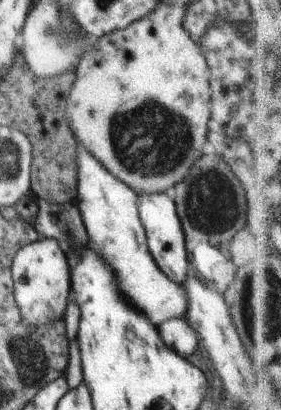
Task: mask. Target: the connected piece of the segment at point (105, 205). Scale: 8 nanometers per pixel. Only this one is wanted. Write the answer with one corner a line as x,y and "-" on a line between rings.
82,146
77,148
78,208
86,227
88,246
108,262
124,298
142,312
154,326
187,316
187,294
183,284
171,281
159,268
147,245
145,228
139,217
139,196
118,180

